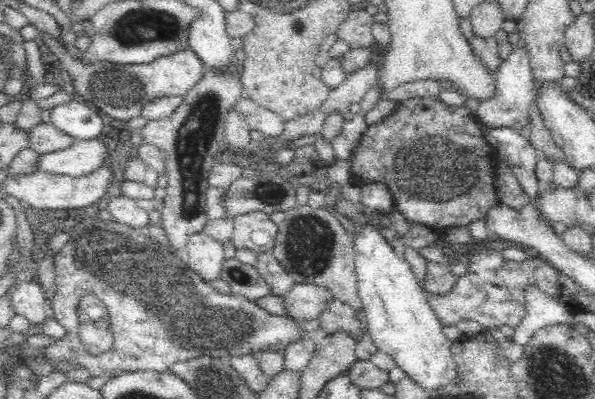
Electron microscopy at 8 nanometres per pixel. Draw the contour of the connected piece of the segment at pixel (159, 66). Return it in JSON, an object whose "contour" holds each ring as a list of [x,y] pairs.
{"contour":[[[28,23],[28,25],[35,27],[39,38],[49,47],[51,52],[56,54],[59,65],[64,68],[67,77],[72,81],[72,87],[76,94],[81,95],[88,103],[94,103],[99,110],[106,112],[110,118],[115,118],[122,122],[128,122],[133,118],[142,116],[144,104],[152,100],[173,95],[186,95],[188,90],[191,90],[198,83],[198,80],[202,79],[205,72],[205,65],[199,60],[197,54],[190,49],[158,57],[158,59],[154,59],[154,61],[148,64],[116,64],[108,61],[98,61],[88,64],[88,62],[74,59],[70,52],[56,38],[49,35],[48,32],[38,29],[34,24]]]}

